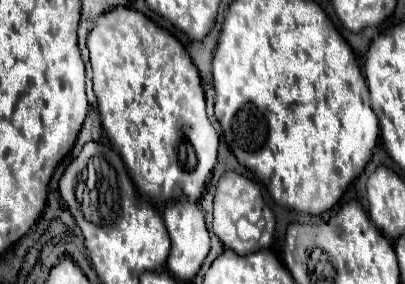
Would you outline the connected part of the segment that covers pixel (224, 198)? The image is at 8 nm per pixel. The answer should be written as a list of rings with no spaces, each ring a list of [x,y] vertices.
[[[234,170],[226,172],[220,178],[216,196],[214,196],[212,230],[222,240],[224,248],[230,248],[240,254],[250,254],[250,252],[260,250],[258,242],[254,242],[254,240],[244,242],[236,232],[236,222],[248,214],[246,202],[260,202],[258,186],[250,178],[238,174]]]

